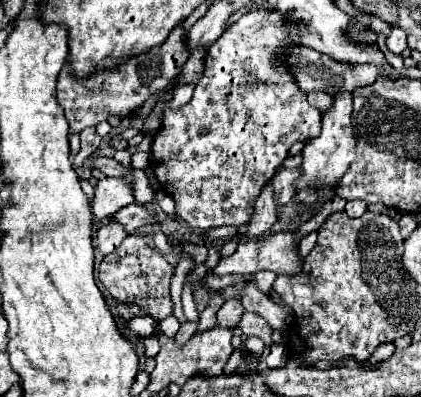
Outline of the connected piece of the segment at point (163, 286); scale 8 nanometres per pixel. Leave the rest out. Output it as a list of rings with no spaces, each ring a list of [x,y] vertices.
[[[127,235],[119,249],[107,255],[99,265],[99,281],[117,301],[137,303],[157,321],[173,315],[173,301],[169,295],[171,275],[173,265],[149,245],[147,235]]]

